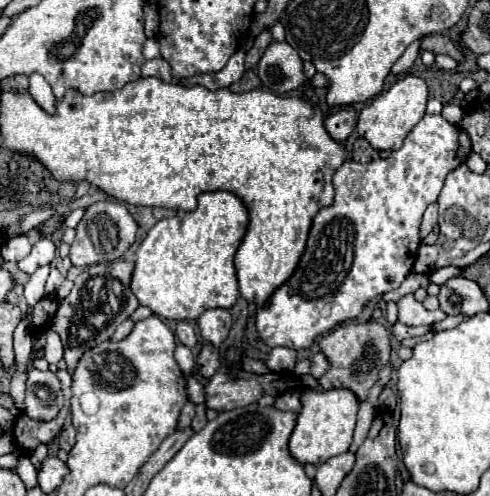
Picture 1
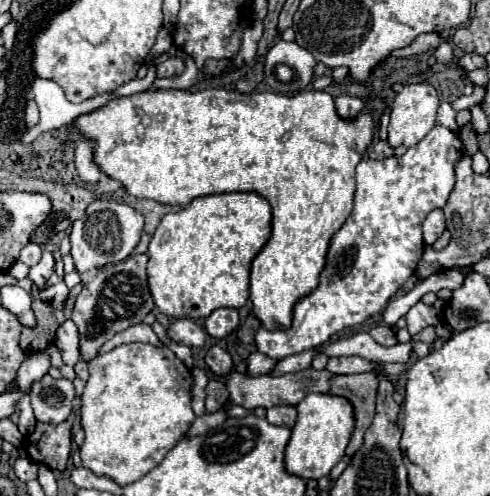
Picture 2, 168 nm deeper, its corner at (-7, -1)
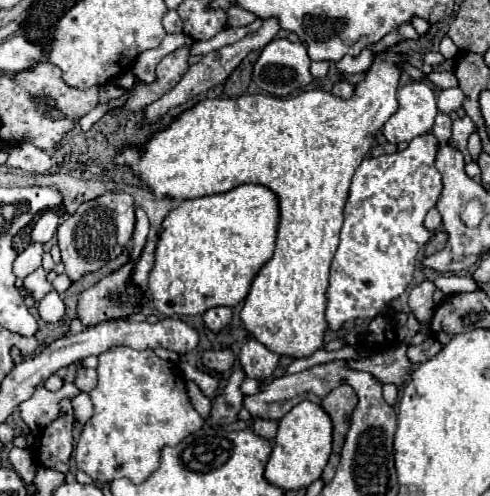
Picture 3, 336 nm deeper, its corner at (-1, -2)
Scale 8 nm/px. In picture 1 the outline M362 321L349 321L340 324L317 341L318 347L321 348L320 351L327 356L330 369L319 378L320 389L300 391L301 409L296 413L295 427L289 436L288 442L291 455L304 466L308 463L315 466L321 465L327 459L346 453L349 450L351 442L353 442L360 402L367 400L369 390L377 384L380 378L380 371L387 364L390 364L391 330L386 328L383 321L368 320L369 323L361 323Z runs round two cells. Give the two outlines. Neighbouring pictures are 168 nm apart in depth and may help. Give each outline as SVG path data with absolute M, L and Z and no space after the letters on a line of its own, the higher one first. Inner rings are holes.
M368 320L369 323L361 323L362 321L340 324L317 341L320 351L330 363L330 369L318 380L320 389L349 389L359 402L367 400L369 390L380 378L380 371L390 364L391 330L386 328L383 321Z
M346 388L302 390L300 403L301 409L296 413L295 427L288 442L294 459L304 466L308 463L318 466L335 455L346 453L353 442L357 412L360 409L360 402L353 392Z

